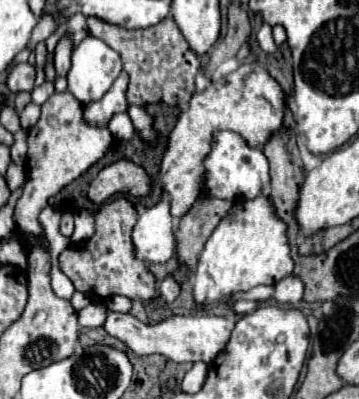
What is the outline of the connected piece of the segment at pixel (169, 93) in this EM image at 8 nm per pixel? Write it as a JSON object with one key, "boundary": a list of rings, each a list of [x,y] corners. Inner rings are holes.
{"boundary":[[[167,16],[157,26],[141,30],[123,30],[107,22],[99,22],[99,18],[87,18],[87,24],[91,26],[91,36],[103,40],[107,46],[119,52],[123,60],[123,70],[129,74],[129,104],[147,106],[155,102],[165,102],[169,106],[179,106],[183,102],[183,108],[187,108],[187,102],[195,92],[195,74],[199,70],[199,58],[183,38],[173,18]]]}

